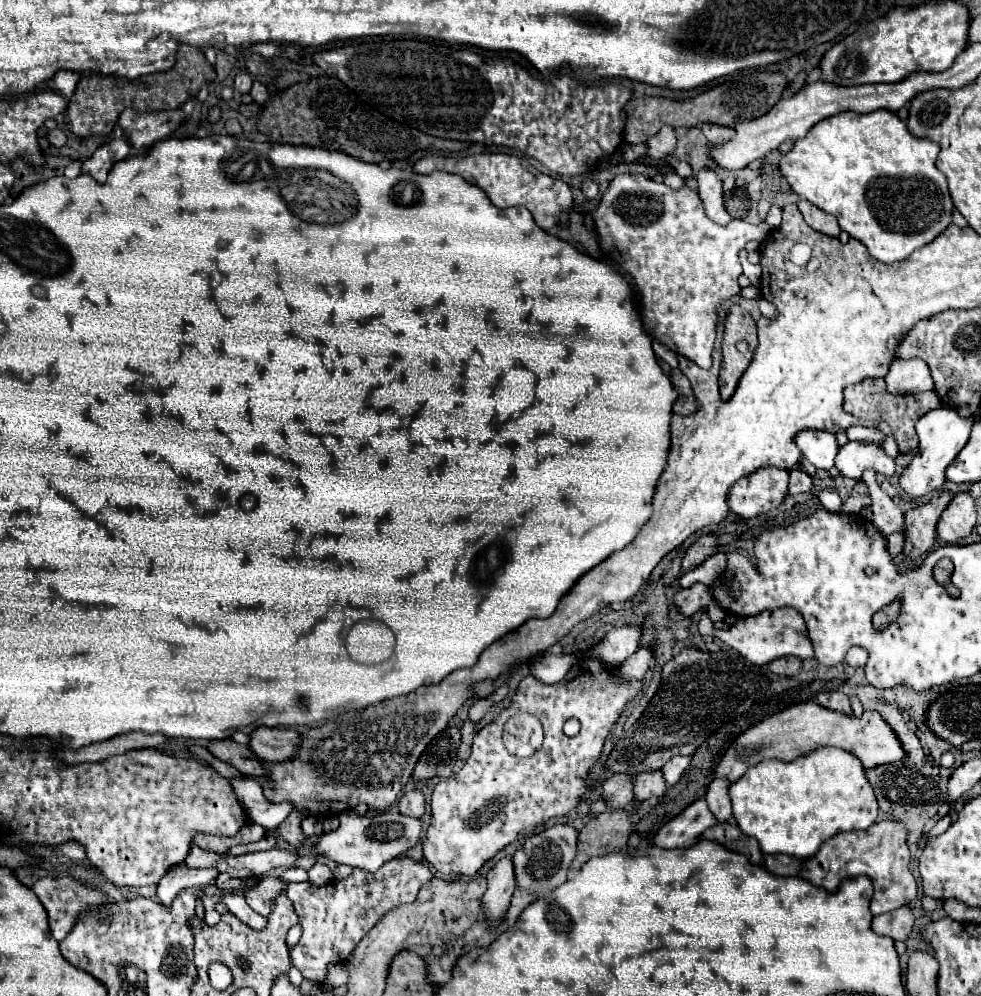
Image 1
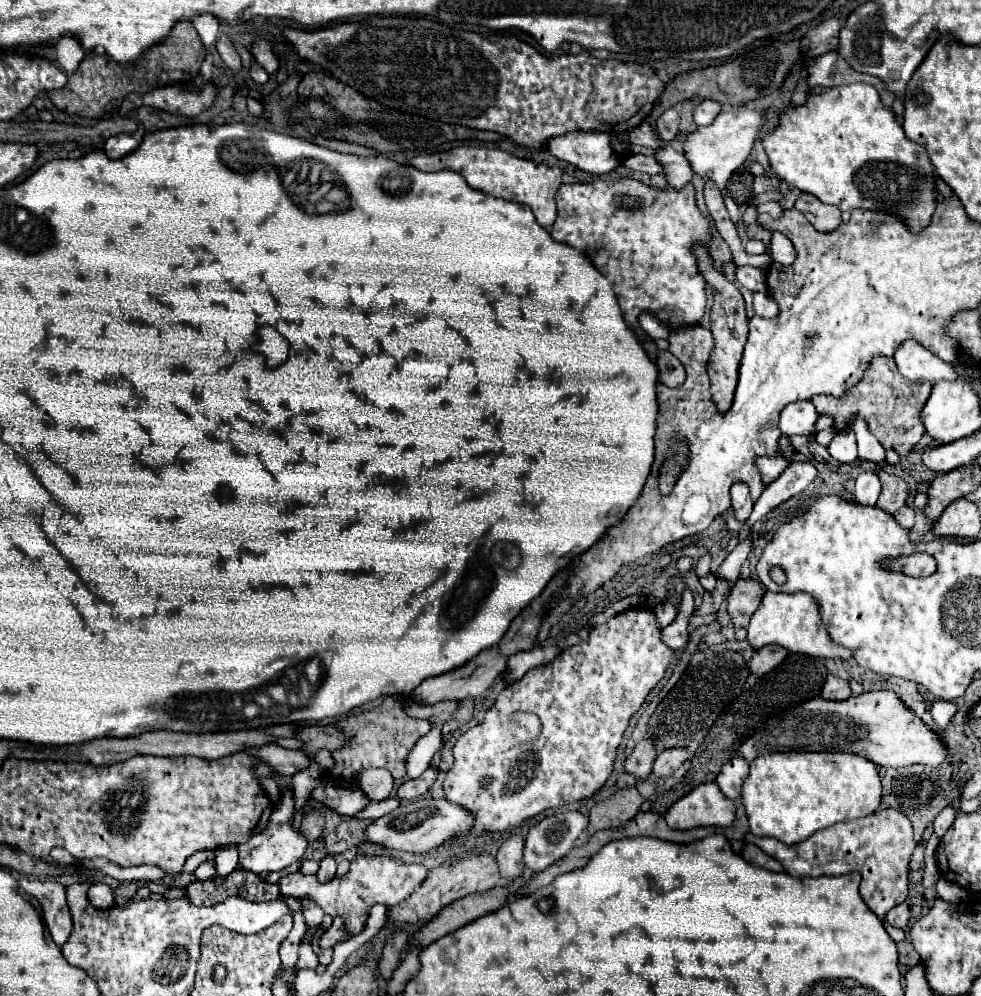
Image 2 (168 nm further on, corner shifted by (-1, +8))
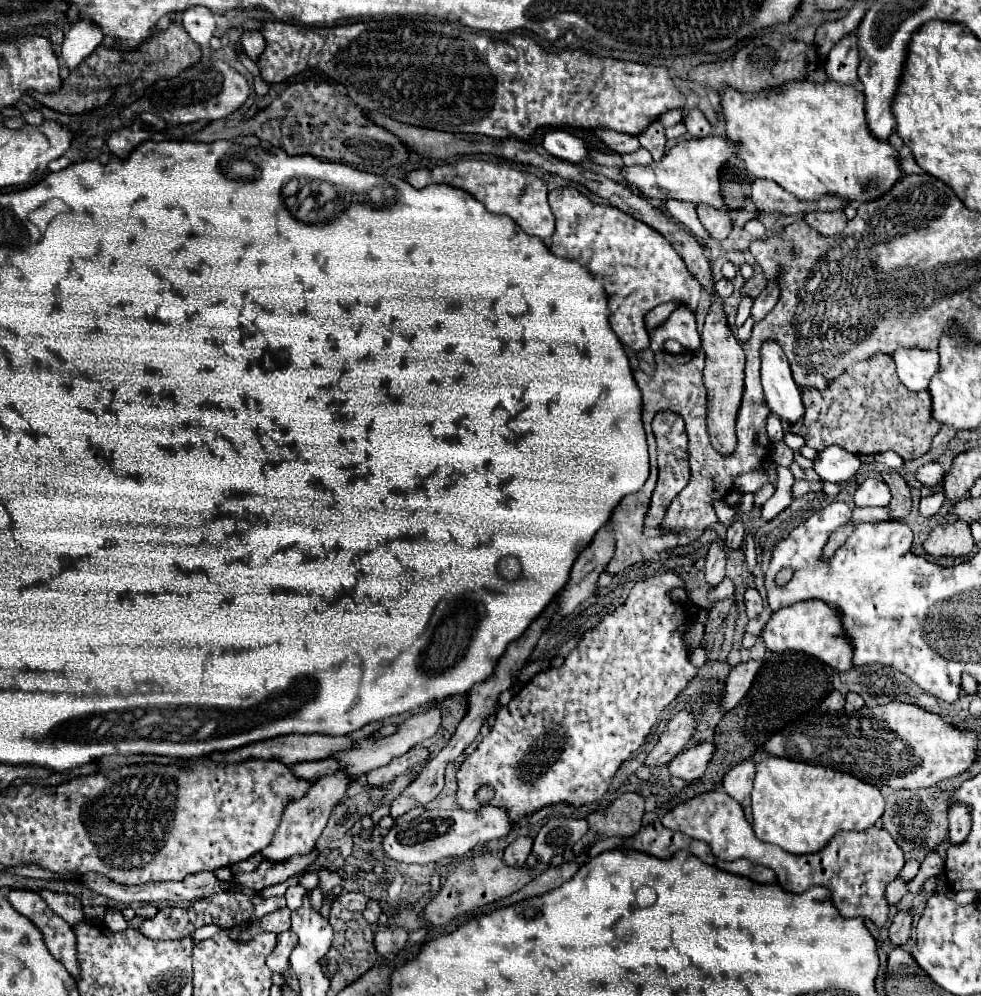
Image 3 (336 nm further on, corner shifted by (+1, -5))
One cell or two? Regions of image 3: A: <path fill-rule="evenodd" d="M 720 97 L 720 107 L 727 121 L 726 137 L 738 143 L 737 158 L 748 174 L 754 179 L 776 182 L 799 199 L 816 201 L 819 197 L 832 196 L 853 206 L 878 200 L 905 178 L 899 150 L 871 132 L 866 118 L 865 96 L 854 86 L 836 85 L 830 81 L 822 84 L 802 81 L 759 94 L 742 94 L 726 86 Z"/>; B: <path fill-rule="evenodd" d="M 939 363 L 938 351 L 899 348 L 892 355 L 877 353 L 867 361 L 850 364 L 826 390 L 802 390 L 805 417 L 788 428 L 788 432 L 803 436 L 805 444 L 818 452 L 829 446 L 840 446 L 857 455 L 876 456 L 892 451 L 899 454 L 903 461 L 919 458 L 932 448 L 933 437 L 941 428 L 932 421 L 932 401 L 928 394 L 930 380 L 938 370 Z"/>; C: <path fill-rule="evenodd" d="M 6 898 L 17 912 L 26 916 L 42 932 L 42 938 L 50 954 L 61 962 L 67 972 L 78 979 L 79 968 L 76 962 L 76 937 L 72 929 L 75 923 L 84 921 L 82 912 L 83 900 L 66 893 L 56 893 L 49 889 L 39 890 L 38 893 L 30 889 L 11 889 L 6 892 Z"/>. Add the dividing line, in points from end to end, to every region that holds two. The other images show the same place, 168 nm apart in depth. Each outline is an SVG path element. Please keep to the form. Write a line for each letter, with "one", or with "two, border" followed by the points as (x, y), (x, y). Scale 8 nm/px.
A: one
B: two, border (892, 355), (896, 376), (899, 381), (913, 391), (927, 391)
C: two, border (37, 893), (53, 909), (71, 925)

